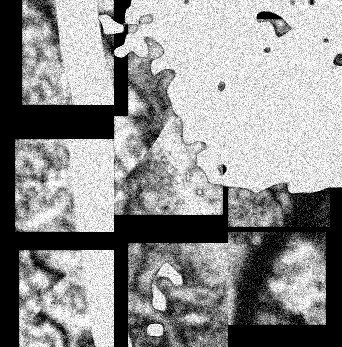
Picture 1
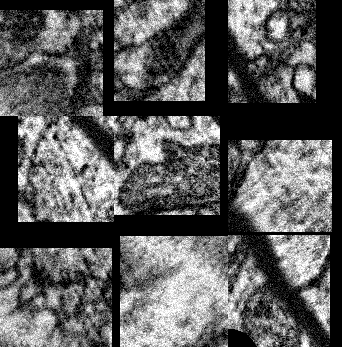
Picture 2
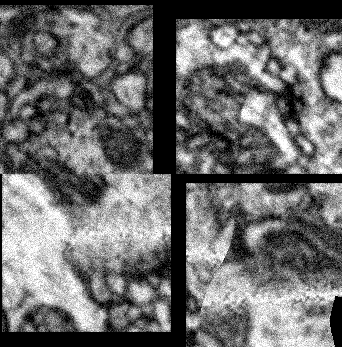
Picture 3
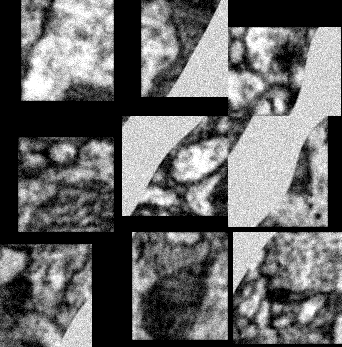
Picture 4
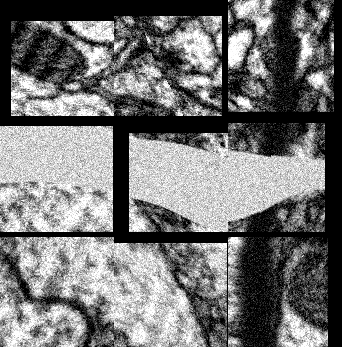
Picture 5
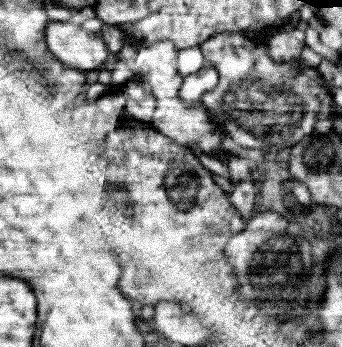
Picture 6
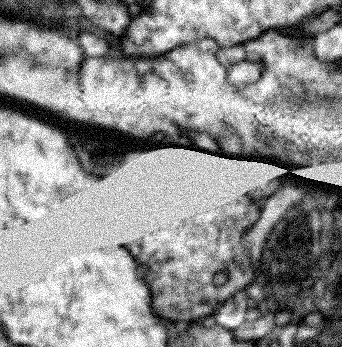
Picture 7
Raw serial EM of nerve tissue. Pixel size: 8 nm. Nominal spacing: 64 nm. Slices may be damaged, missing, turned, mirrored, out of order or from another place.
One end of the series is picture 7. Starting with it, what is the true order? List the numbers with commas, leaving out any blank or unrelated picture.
7, 6, 5, 4, 3, 2, 1

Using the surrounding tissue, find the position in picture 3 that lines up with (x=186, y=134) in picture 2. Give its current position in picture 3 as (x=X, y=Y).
(x=216, y=56)

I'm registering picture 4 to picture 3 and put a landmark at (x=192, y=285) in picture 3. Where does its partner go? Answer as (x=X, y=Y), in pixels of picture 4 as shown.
(x=264, y=292)

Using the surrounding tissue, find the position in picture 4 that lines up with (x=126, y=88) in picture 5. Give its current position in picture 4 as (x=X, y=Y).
(x=177, y=262)

